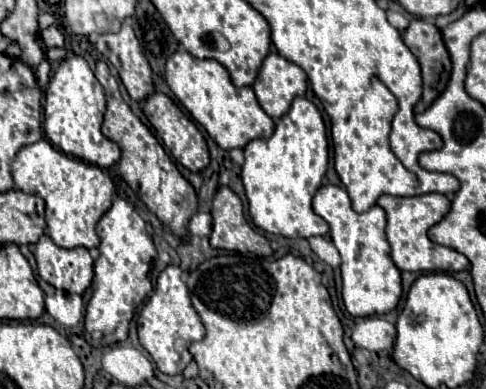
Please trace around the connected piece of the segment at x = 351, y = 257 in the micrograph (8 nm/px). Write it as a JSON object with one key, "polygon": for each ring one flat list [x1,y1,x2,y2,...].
{"polygon":[[322,185,312,201,314,211,328,221,330,237,342,257,342,299,350,315,368,317,390,313,402,295,400,269,390,259,390,245,386,241,386,213,382,207,374,205,366,213,356,213,352,209,350,197,344,187]]}

